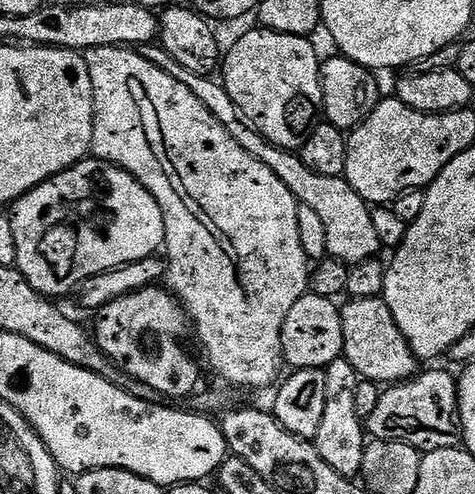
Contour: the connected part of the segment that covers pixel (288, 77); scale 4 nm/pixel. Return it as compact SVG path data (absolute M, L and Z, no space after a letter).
M262 26L256 29L256 32L245 33L228 52L226 49L221 60L222 86L243 112L244 119L265 139L277 147L298 150L305 146L309 134L313 134L323 116L323 91L319 77L321 56L315 53L308 37L270 32Z

